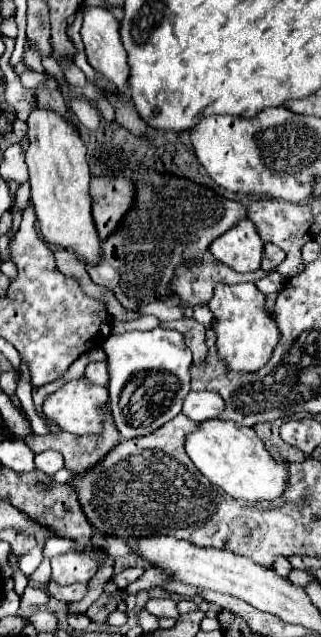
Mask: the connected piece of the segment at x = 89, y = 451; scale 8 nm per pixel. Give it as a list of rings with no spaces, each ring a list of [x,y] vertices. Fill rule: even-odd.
[[[105,406],[105,422],[101,434],[89,434],[89,436],[77,436],[77,434],[45,434],[37,436],[31,434],[25,438],[25,444],[33,452],[45,452],[45,450],[57,450],[65,458],[65,468],[69,474],[77,476],[89,468],[93,468],[97,462],[105,458],[105,454],[121,442],[121,434],[117,432],[111,410]]]

